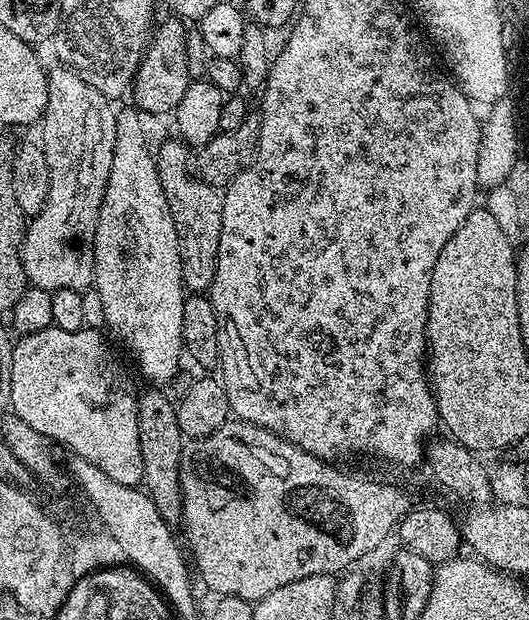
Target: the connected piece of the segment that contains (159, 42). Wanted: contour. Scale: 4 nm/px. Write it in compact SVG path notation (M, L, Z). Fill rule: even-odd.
M169 20L157 22L156 28L151 32L146 47L142 51L138 69L134 72L132 82L134 100L132 101L146 115L147 113L173 114L192 80L188 75L188 59L184 59L187 26L181 20Z

